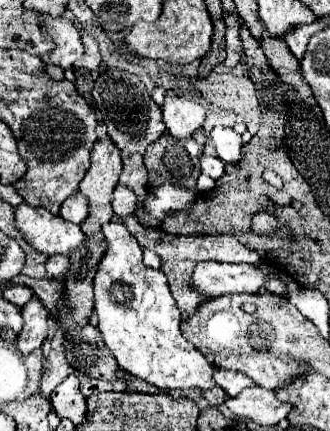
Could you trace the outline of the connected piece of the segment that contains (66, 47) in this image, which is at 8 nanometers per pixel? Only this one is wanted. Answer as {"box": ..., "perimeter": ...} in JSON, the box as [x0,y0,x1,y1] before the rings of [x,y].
{"box":[42,16,84,68],"perimeter":[[[42,16],[42,30],[44,34],[48,34],[50,38],[54,38],[54,52],[42,56],[44,64],[56,64],[62,68],[70,68],[82,54],[84,54],[84,46],[80,40],[80,32],[74,28],[74,24],[70,24],[64,18],[50,18],[50,16]]]}

